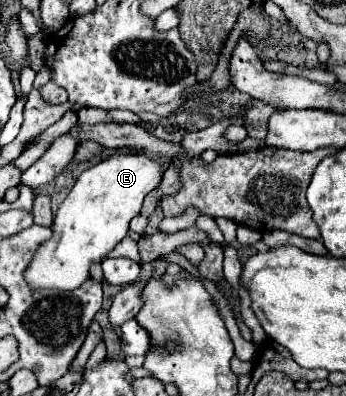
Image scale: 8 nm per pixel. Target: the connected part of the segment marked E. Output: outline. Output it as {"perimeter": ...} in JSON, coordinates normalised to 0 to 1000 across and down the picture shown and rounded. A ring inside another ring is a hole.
{"perimeter":[[[335,386],[237,432],[208,482],[168,523],[145,573],[150,598],[110,624],[69,684],[81,725],[173,735],[225,730],[260,705],[260,674],[295,664],[370,593],[370,563],[405,538],[416,497],[457,472],[462,452],[462,402],[416,386]]]}

